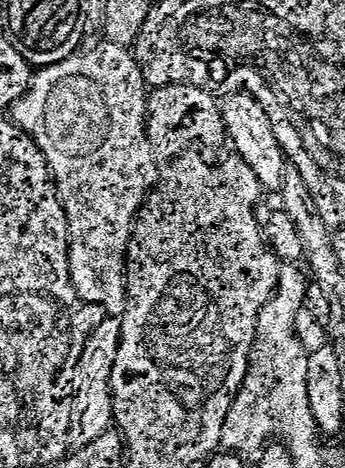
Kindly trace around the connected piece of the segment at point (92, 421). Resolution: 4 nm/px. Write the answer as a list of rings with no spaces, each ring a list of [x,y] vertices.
[[[105,317],[102,324],[94,328],[94,332],[86,340],[86,348],[82,352],[78,381],[74,386],[74,401],[72,403],[72,427],[69,443],[73,447],[91,444],[102,432],[113,429],[112,417],[112,365],[118,360],[118,348],[122,340],[120,318]]]

